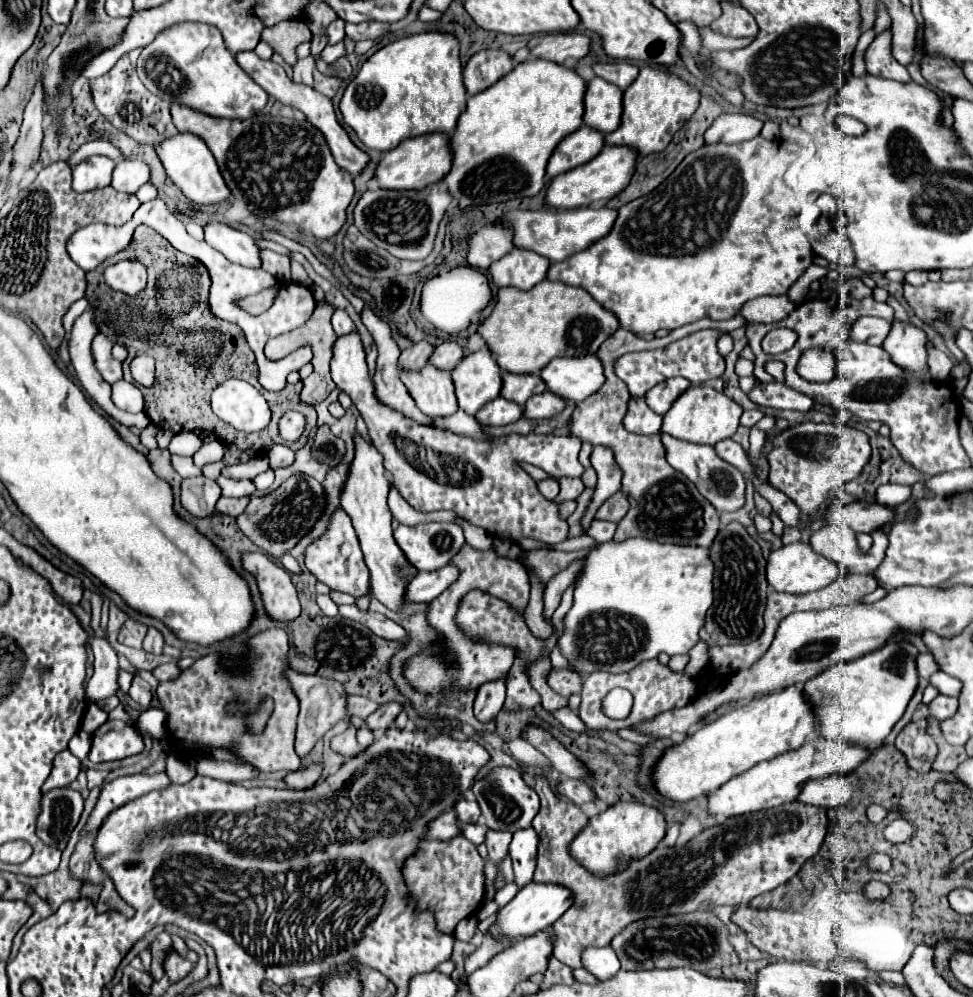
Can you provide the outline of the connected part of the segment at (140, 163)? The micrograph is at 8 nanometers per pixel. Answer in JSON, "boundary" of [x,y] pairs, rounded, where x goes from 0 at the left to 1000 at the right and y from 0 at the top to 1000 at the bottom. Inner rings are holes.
{"boundary":[[[125,160],[119,164],[115,175],[115,189],[121,193],[138,195],[146,185],[154,183],[154,169],[148,160]]]}

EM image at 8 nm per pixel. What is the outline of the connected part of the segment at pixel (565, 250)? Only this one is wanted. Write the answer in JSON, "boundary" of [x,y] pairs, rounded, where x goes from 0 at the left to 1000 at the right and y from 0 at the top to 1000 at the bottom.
{"boundary":[[[590,209],[590,211],[530,211],[518,215],[518,219],[526,219],[526,229],[530,231],[530,247],[539,247],[551,251],[553,255],[565,259],[565,263],[582,261],[588,255],[594,255],[621,239],[633,221],[633,211],[629,209]]]}

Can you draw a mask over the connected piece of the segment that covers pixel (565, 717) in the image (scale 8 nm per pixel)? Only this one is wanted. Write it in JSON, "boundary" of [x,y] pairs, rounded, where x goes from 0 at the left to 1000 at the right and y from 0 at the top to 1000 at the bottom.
{"boundary":[[[578,710],[578,712],[569,714],[569,718],[578,724],[580,730],[584,730],[584,732],[588,732],[588,734],[594,734],[594,736],[600,736],[600,734],[602,734],[600,724],[596,724],[596,720],[594,720],[586,710]]]}

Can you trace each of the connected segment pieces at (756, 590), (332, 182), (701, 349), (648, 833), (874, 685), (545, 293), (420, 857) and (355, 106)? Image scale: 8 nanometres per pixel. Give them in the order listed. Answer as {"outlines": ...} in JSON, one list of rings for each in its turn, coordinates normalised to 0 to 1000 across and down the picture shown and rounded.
{"outlines":[[[[752,524],[740,532],[730,550],[730,556],[736,570],[734,606],[728,612],[726,628],[719,632],[719,642],[724,642],[728,648],[775,644],[785,630],[783,616],[789,596],[789,584],[785,580],[787,562],[783,558],[783,552],[763,526]]],[[[177,104],[175,112],[177,112],[177,122],[185,132],[206,134],[206,138],[210,138],[210,142],[214,144],[226,166],[232,187],[238,193],[245,191],[255,201],[255,211],[261,217],[280,219],[290,225],[302,225],[304,229],[329,241],[337,241],[349,233],[349,229],[356,223],[356,209],[364,199],[362,177],[343,162],[333,134],[317,120],[298,120],[277,114],[263,114],[253,120],[218,118],[214,114],[208,114],[187,104]]],[[[719,331],[697,343],[687,345],[684,349],[641,355],[641,359],[633,363],[633,375],[645,385],[650,397],[662,397],[674,385],[693,377],[707,379],[711,385],[738,379],[744,375],[744,357],[736,349],[738,335],[738,331]]],[[[635,804],[606,820],[606,826],[588,843],[586,857],[598,869],[602,869],[602,873],[608,873],[617,879],[625,879],[641,873],[641,869],[650,861],[662,861],[662,857],[668,857],[682,841],[682,837],[684,822],[678,812],[656,804]]],[[[915,642],[896,656],[888,656],[876,664],[863,664],[839,680],[832,680],[826,686],[826,694],[841,712],[841,736],[847,740],[867,740],[869,744],[902,750],[927,720],[943,690],[941,660],[941,648],[931,642]]],[[[559,281],[543,293],[526,287],[514,289],[512,303],[506,315],[493,325],[491,335],[502,343],[516,371],[553,375],[567,359],[610,355],[635,329],[633,315],[613,303],[600,289]]],[[[477,839],[465,841],[465,845],[436,843],[432,849],[432,855],[415,867],[415,883],[432,913],[444,913],[450,933],[465,937],[469,927],[481,921],[497,901],[497,863],[489,855],[489,849]]],[[[434,32],[411,38],[382,54],[358,84],[349,110],[376,148],[399,152],[423,136],[440,132],[465,134],[479,98],[473,42],[465,34]]]]}

